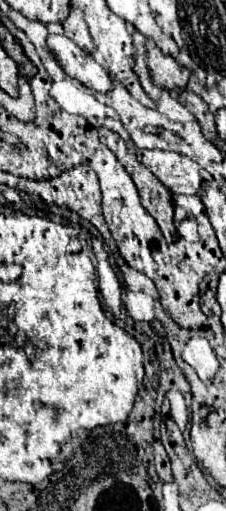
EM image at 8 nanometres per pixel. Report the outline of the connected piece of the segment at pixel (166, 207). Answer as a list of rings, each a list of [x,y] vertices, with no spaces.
[[[100,128],[100,142],[106,144],[114,152],[118,162],[128,170],[128,174],[132,176],[132,180],[140,192],[142,206],[154,216],[164,238],[168,242],[174,242],[178,238],[178,234],[176,234],[176,226],[174,226],[174,202],[172,202],[170,190],[146,166],[142,166],[136,160],[134,152],[128,150],[126,142],[116,132],[112,132],[108,128]]]

